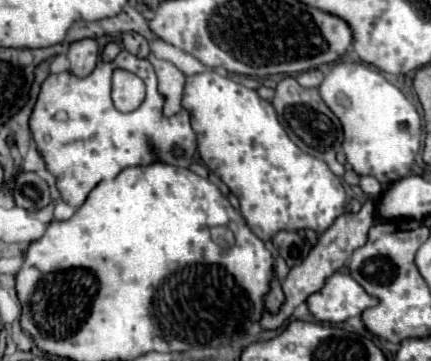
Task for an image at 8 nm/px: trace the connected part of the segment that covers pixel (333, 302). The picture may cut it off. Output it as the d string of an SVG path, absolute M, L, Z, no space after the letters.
M335 272L327 284L307 298L311 314L321 322L345 322L351 316L359 316L365 308L379 304L377 298L363 292L363 286L353 280L351 274Z

